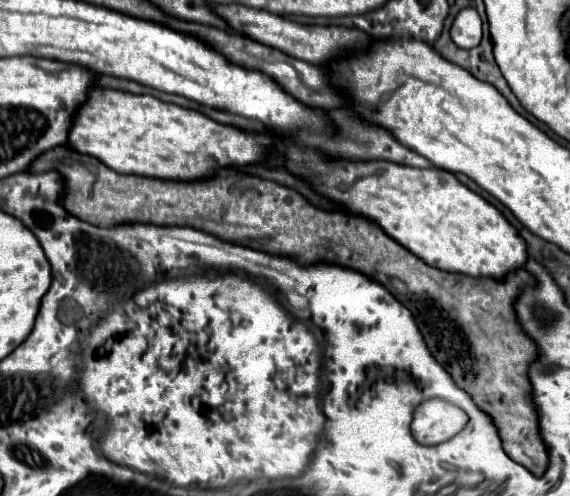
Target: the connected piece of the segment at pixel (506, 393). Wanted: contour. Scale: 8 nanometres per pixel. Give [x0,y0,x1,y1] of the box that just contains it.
[30,146,548,476]

